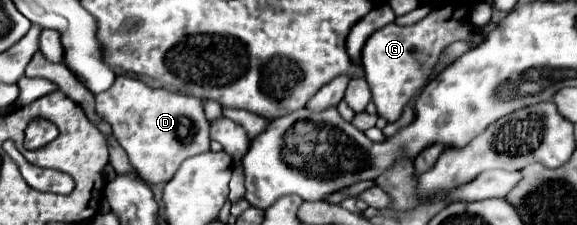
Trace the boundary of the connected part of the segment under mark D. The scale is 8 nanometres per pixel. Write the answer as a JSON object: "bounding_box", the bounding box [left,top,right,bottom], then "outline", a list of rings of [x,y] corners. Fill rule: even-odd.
{"bounding_box":[96,75,210,185],"outline":[[[120,75],[108,91],[96,95],[96,111],[102,119],[110,121],[114,137],[148,185],[170,181],[184,159],[210,149],[210,125],[204,117],[202,101],[196,97],[150,89],[138,79]]]}

